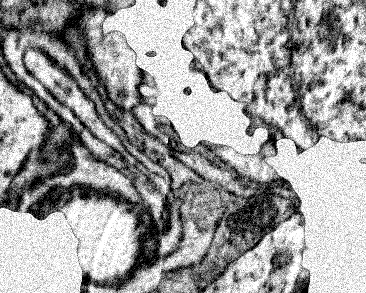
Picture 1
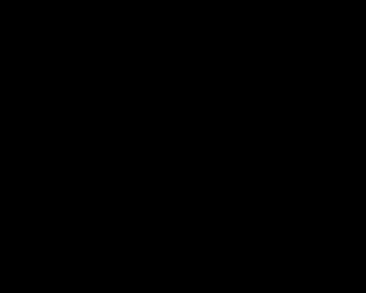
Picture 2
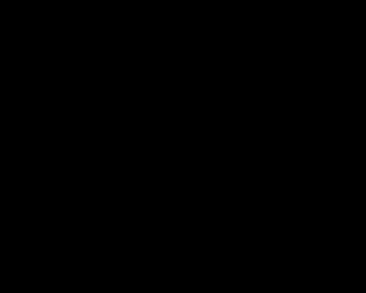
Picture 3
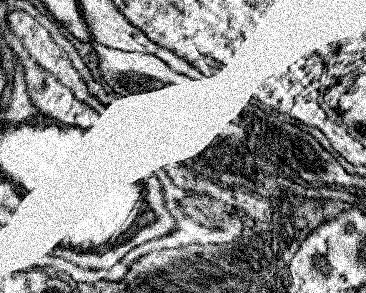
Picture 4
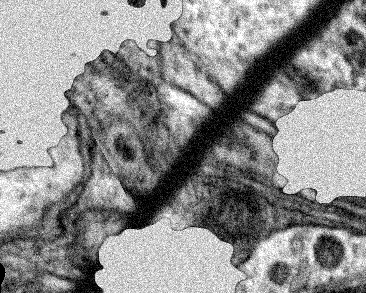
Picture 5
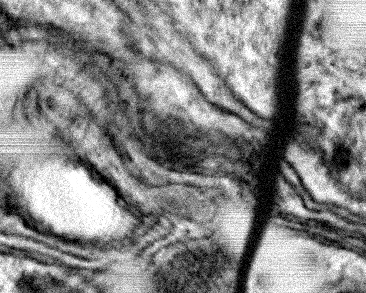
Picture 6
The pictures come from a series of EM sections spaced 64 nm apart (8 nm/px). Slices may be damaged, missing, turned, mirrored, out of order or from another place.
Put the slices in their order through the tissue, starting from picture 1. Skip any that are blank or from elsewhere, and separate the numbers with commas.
1, 5, 6, 4

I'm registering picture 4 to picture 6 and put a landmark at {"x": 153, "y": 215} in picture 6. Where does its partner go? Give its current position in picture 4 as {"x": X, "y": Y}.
{"x": 171, "y": 218}

